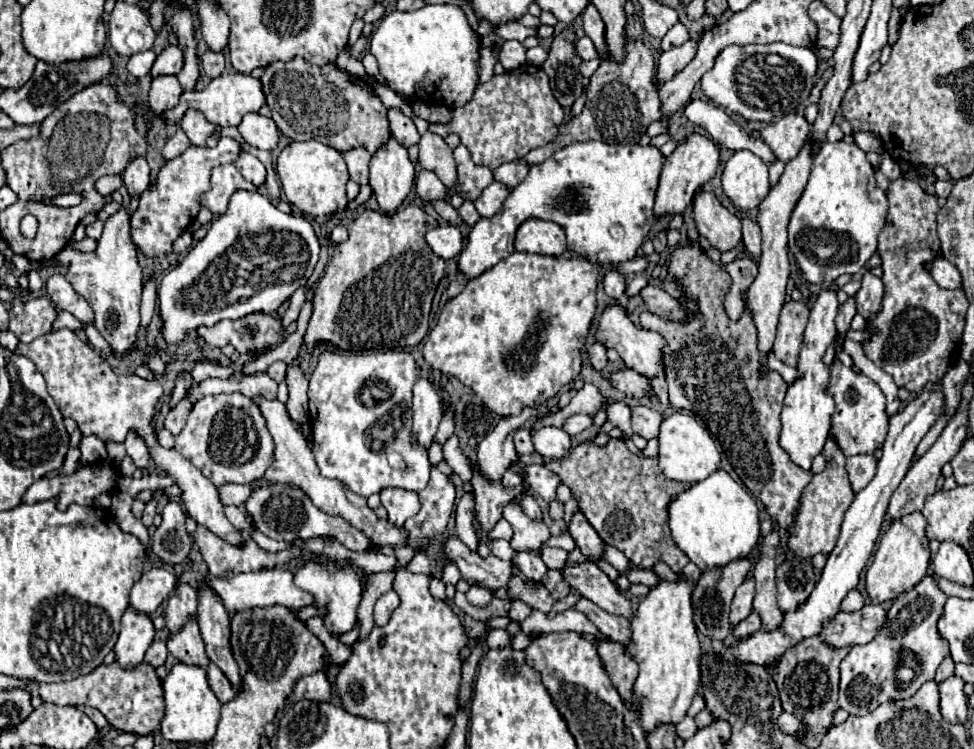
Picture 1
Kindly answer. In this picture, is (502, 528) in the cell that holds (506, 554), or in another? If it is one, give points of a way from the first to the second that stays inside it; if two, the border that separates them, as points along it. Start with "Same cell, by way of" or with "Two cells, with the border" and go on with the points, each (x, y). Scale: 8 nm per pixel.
Two cells, with the border (491, 540), (504, 539), (510, 542)

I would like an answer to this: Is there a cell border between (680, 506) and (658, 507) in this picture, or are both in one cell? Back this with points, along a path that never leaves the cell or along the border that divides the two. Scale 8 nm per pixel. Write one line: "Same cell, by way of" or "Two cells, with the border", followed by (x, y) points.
Two cells, with the border (689, 560), (688, 556), (672, 540), (670, 527), (668, 526), (668, 504), (670, 500), (674, 499), (676, 494), (688, 490), (691, 485)

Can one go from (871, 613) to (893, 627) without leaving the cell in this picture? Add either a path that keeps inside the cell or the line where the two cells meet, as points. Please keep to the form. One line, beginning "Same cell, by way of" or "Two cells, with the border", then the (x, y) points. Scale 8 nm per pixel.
Two cells, with the border (850, 647), (871, 642), (872, 638), (876, 636), (884, 625), (887, 610)

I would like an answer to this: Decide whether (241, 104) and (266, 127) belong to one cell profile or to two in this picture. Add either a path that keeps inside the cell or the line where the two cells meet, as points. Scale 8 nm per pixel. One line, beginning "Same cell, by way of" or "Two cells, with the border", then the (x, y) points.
Two cells, with the border (238, 127), (238, 124), (240, 124), (240, 122), (244, 119), (245, 115), (254, 112), (259, 113)

